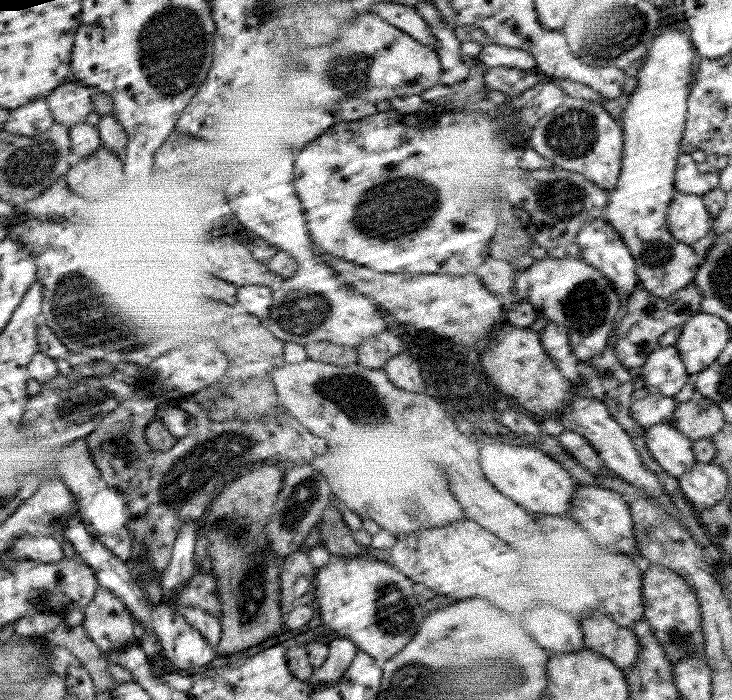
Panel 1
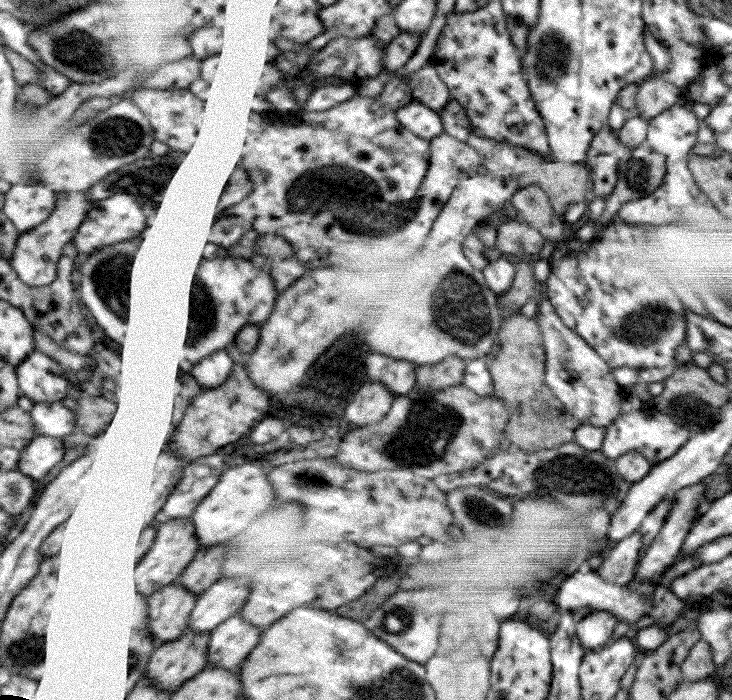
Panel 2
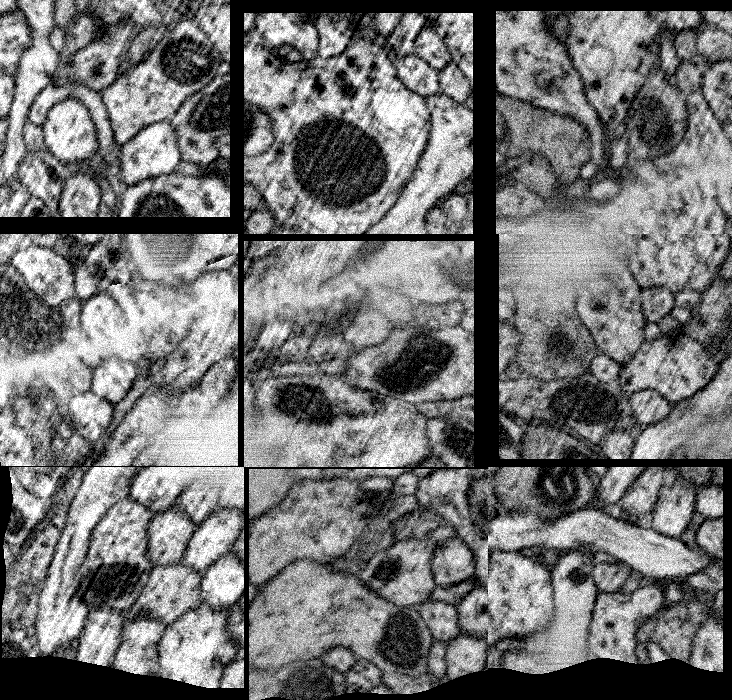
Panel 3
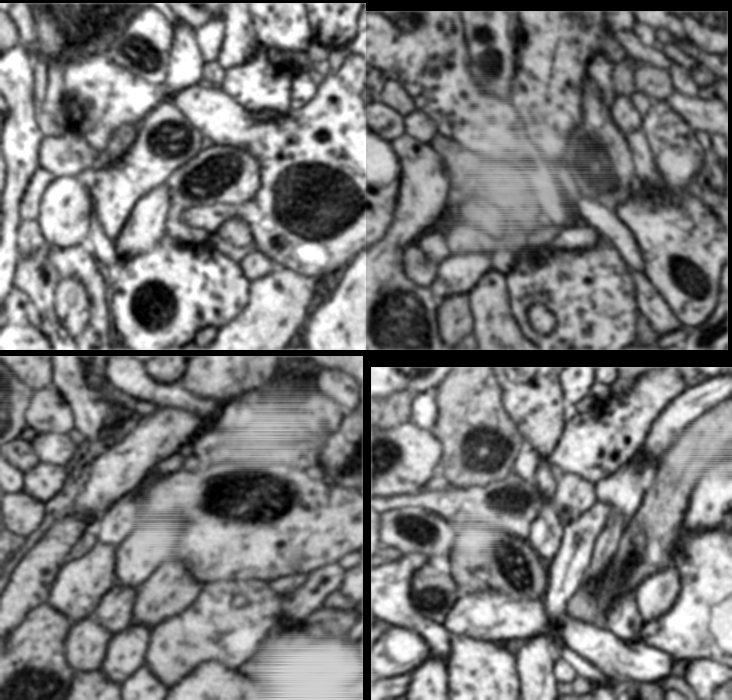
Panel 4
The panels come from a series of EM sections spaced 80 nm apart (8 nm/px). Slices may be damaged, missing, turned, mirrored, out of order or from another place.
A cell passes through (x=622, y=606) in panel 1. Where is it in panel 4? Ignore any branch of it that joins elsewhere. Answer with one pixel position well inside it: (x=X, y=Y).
(x=89, y=644)

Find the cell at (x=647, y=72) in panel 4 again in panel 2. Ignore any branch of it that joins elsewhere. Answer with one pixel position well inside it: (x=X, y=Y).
(x=657, y=96)

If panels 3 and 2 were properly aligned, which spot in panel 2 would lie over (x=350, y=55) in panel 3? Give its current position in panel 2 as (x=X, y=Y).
(x=346, y=104)

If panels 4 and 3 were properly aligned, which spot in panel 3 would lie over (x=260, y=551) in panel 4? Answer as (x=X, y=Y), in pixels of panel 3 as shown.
(x=315, y=459)

